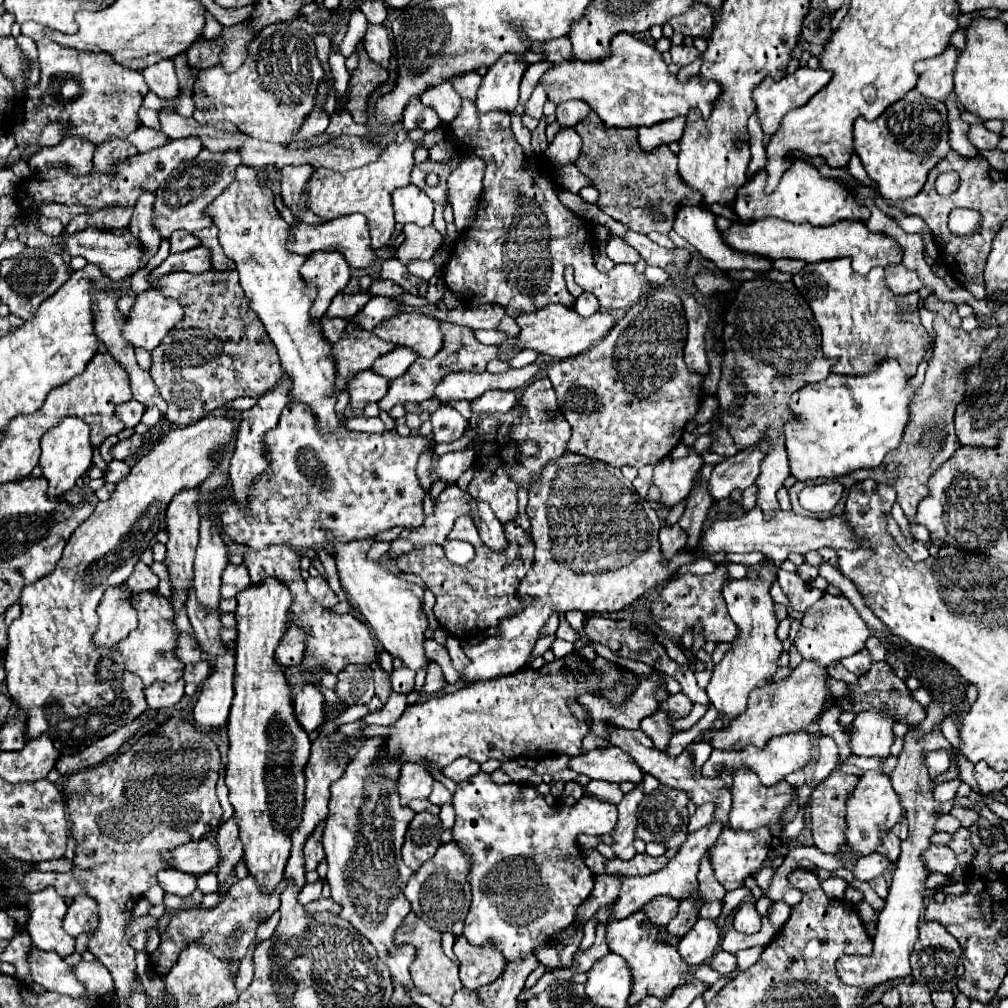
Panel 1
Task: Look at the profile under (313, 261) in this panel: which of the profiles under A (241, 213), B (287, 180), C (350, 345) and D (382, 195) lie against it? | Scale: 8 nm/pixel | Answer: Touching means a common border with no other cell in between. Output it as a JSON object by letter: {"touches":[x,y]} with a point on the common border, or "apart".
{"A":{"touches":[313,289]},"B":"apart","C":"apart","D":"apart"}

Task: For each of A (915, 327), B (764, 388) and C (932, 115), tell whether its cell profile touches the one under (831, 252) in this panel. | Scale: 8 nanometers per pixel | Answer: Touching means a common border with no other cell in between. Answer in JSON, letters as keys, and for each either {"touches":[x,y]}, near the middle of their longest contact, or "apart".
{"A":{"touches":[851,265]},"B":"apart","C":"apart"}

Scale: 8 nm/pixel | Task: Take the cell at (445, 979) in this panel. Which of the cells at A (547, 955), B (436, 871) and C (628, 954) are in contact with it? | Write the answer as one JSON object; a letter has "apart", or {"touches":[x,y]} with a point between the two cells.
{"A":"apart","B":{"touches":[425,922]},"C":"apart"}

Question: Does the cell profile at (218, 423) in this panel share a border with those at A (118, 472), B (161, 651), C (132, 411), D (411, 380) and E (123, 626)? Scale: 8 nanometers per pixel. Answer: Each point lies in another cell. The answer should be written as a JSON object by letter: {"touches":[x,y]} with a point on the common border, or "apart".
{"A":{"touches":[124,477]},"B":{"touches":[127,667]},"C":"apart","D":"apart","E":{"touches":[94,639]}}

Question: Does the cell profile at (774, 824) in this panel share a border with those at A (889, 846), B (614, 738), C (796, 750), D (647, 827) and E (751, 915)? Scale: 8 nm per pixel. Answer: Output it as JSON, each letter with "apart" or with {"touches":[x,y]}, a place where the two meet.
{"A":"apart","B":{"touches":[731,805]},"C":{"touches":[757,776]},"D":"apart","E":"apart"}

